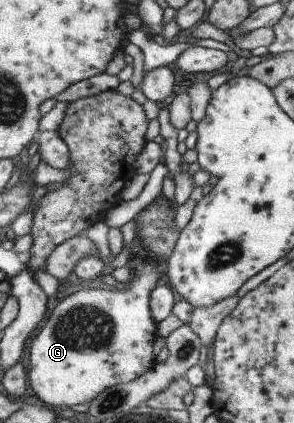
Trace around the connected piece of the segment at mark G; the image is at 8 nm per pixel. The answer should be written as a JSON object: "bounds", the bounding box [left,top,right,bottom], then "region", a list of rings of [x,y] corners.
{"bounds":[28,255,166,407],"region":[[[142,255],[132,267],[132,279],[127,289],[120,291],[94,290],[86,287],[73,292],[55,306],[47,322],[31,342],[29,349],[28,379],[34,394],[49,407],[75,407],[81,403],[92,403],[103,391],[121,383],[135,381],[153,369],[157,361],[155,340],[157,321],[151,315],[154,300],[151,293],[157,292],[166,264],[159,259]]]}

